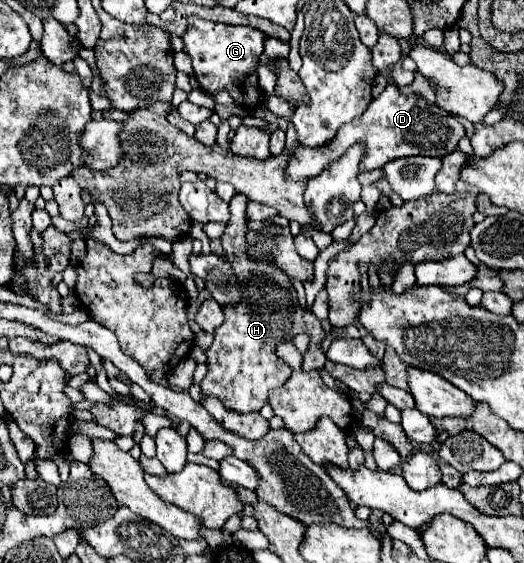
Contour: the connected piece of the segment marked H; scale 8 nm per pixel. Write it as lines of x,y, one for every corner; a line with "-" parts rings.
243,194
233,196
233,200
229,202
231,218
221,238
225,258
233,266
235,278
243,282
243,306
235,306
235,310
223,310
225,322
219,330
213,332
213,344
205,352
207,374
201,380
203,394
219,398
227,410
239,414
259,412
267,404
269,392
289,380
291,368
275,356
275,346
279,340
289,340
297,334
309,336
309,348
302,363
303,371
319,369
327,360
326,355
321,352
321,342
325,338
321,322
313,312
299,306
297,292
291,286
291,278
287,278
283,270
275,270
275,266
269,264
253,262
247,258
247,254
243,254
243,250
247,250
245,206
247,198

